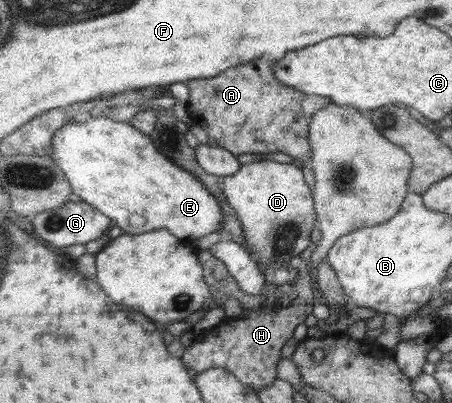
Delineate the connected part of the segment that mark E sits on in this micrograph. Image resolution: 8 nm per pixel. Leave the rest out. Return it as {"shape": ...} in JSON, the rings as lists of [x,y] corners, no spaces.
{"shape":[[[91,117],[84,123],[69,121],[53,137],[52,159],[65,173],[72,191],[116,223],[124,234],[139,235],[155,230],[167,230],[172,236],[192,242],[220,232],[222,213],[219,201],[207,187],[189,171],[164,155],[149,135],[108,117]]]}

